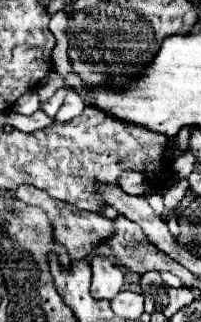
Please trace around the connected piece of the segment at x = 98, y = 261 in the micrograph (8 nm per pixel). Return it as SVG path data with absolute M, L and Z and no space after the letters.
M92 254L90 266L92 266L92 286L90 286L92 296L98 300L100 298L112 300L124 284L122 270L102 254Z

